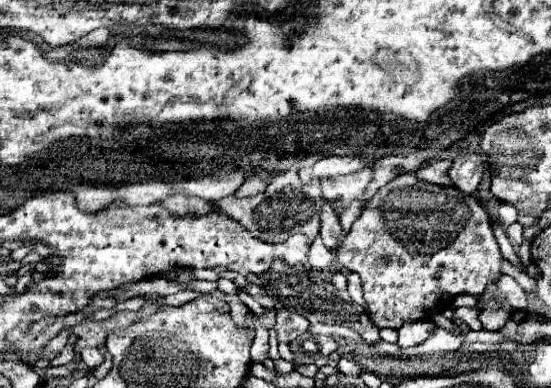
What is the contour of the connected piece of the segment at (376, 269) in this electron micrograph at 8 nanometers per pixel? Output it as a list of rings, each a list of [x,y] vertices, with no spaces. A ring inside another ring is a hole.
[[[413,174],[397,176],[367,202],[361,218],[353,222],[349,234],[337,248],[337,260],[343,268],[361,276],[363,298],[369,304],[373,324],[393,330],[401,328],[405,322],[431,318],[445,310],[449,298],[457,294],[483,294],[491,282],[499,280],[503,264],[489,214],[481,208],[477,198],[461,194],[455,186],[421,182]]]

